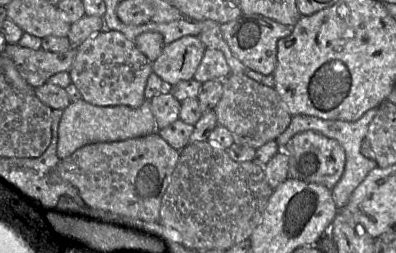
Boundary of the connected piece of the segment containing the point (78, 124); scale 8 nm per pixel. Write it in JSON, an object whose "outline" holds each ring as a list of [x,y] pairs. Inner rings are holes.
{"outline":[[[84,100],[71,102],[63,110],[59,123],[57,156],[61,160],[88,144],[122,141],[146,136],[154,132],[157,132],[157,126],[148,100],[145,100],[141,106],[136,108],[125,105],[95,106]]]}

